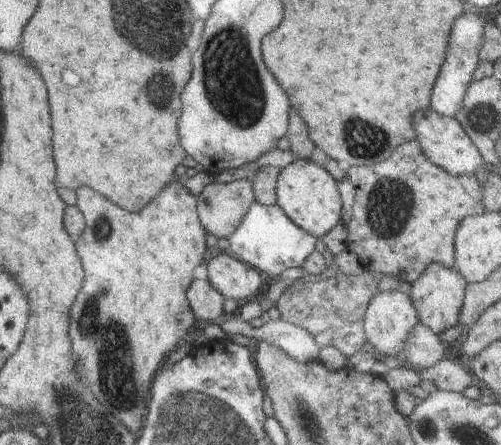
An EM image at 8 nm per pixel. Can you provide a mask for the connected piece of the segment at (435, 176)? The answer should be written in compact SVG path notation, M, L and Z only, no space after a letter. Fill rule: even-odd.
M407 141L379 164L351 168L348 178L355 187L353 214L347 228L346 249L357 254L365 270L375 274L401 276L409 283L419 280L427 266L441 264L455 269L454 237L460 222L485 213L482 188L474 176L453 176L432 164L423 155L419 142Z

